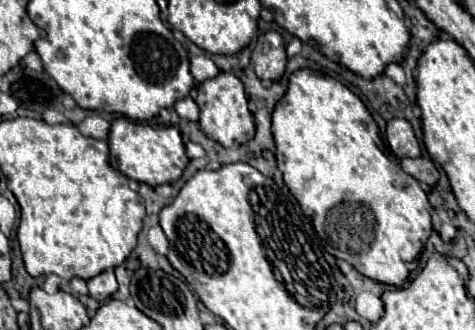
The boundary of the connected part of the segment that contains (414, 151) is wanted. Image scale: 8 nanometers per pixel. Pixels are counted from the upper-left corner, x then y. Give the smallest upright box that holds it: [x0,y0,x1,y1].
[386,119,420,159]

